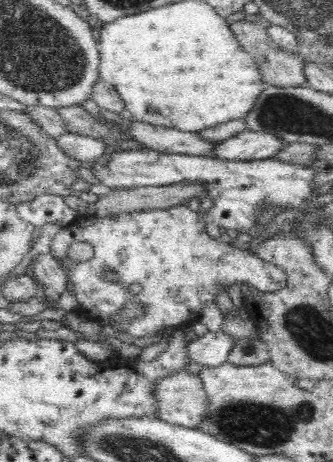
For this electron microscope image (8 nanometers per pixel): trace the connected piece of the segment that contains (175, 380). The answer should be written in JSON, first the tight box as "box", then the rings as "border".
{"box":[157,372,209,429],"border":[[[182,372],[157,384],[159,418],[169,424],[199,429],[208,420],[209,395],[198,373]]]}

